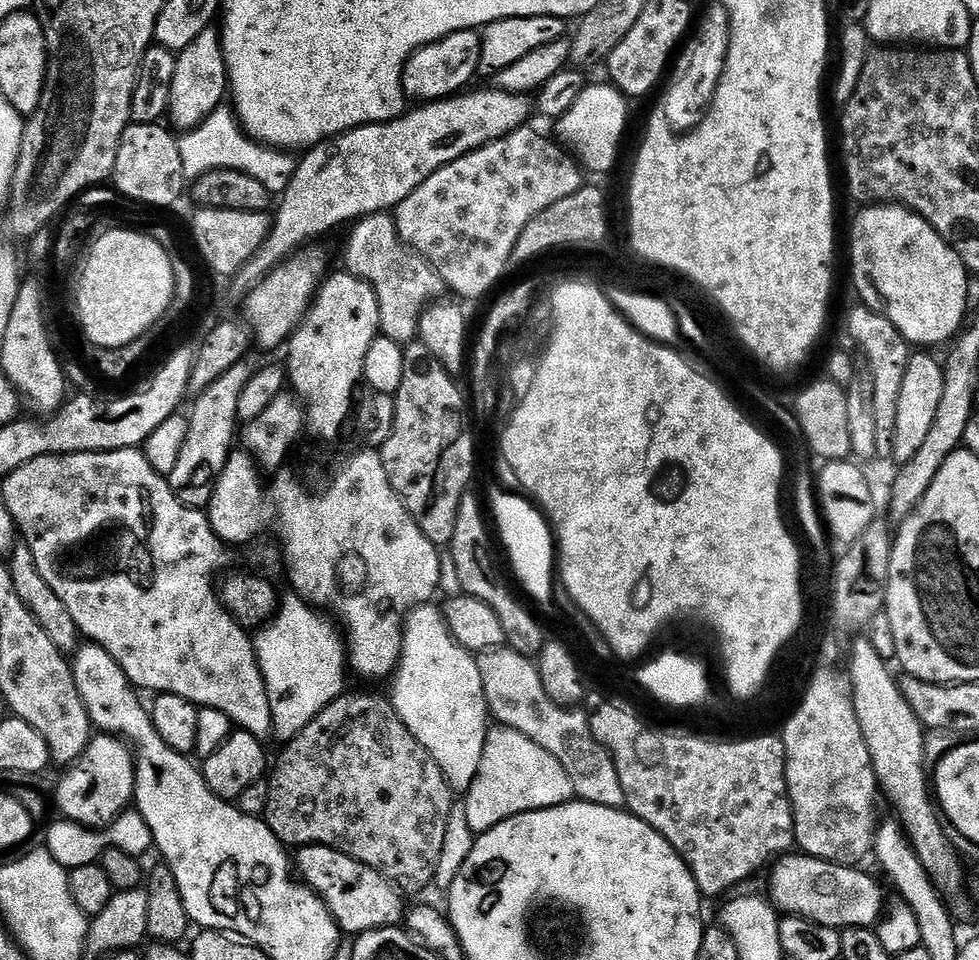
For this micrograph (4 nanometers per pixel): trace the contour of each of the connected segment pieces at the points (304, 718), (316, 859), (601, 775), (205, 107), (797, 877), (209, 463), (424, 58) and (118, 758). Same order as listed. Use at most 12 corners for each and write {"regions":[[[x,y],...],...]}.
{"regions":[[[295,594],[255,633],[274,732],[345,695],[345,637]],[[321,844],[299,879],[341,933],[399,925],[405,897],[380,872]],[[479,653],[491,719],[562,762],[581,801],[625,807],[587,711],[554,703],[539,667]],[[207,28],[176,57],[167,115],[194,131],[229,92],[224,41]],[[779,857],[767,899],[843,930],[875,927],[881,886],[861,867]],[[235,364],[195,397],[166,477],[188,508],[208,507],[234,451],[238,398],[253,365]],[[455,32],[404,63],[405,97],[447,100],[480,71],[481,33]],[[93,735],[61,775],[59,815],[104,830],[136,795],[134,752]]]}

